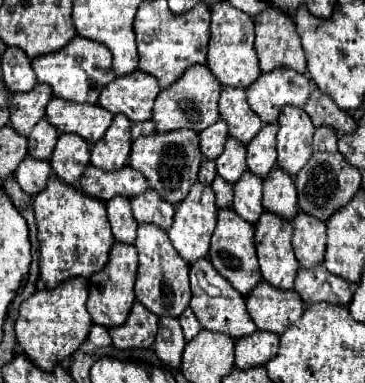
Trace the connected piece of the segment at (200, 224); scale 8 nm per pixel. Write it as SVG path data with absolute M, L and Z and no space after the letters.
M193 184L189 196L177 206L175 210L175 222L173 226L169 228L169 238L171 238L171 244L173 248L181 254L181 258L185 258L187 262L195 262L199 258L205 258L209 254L209 240L211 240L211 234L215 230L215 224L217 224L217 206L215 206L215 194L211 190L209 184Z

